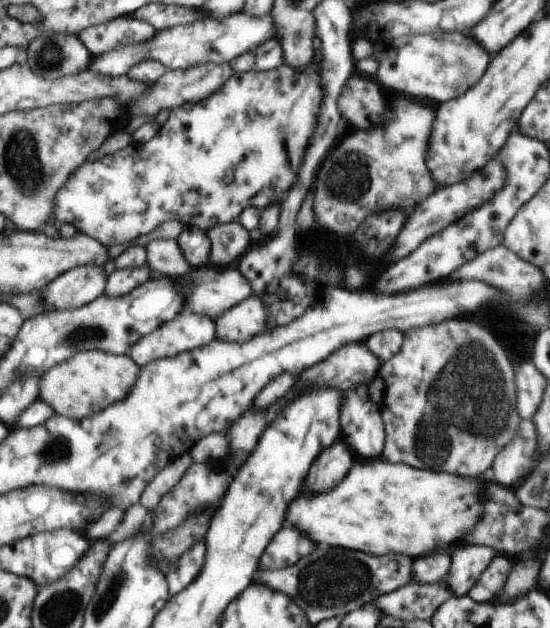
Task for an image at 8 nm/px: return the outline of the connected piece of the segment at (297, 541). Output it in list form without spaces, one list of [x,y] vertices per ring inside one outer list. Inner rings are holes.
[[[285,525],[283,533],[271,541],[271,547],[267,553],[263,553],[263,570],[270,571],[275,569],[284,569],[291,565],[298,564],[303,557],[315,550],[315,543],[299,531],[293,529],[291,525]]]

